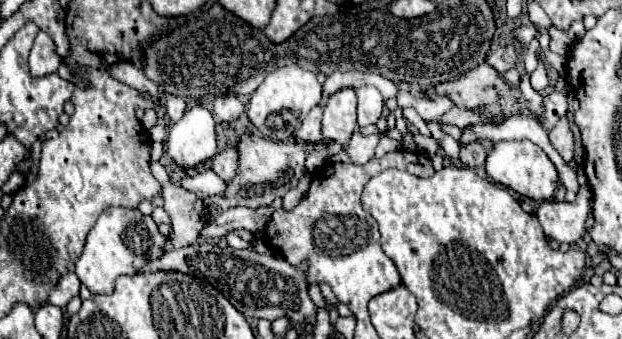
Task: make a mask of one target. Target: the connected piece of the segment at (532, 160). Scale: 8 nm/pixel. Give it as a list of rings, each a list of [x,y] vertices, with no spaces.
[[[509,140],[509,142],[495,142],[485,160],[487,178],[497,184],[503,184],[521,196],[533,198],[537,202],[551,200],[557,190],[557,168],[547,158],[547,154],[529,140]]]

